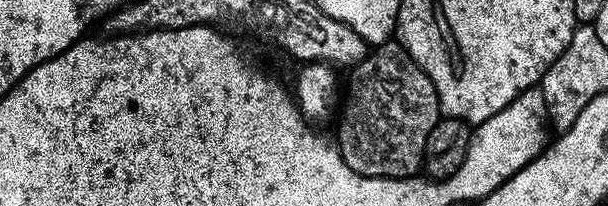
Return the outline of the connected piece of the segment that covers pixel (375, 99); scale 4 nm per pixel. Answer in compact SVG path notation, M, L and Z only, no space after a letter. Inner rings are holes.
M390 38L374 47L370 55L366 56L363 62L359 62L348 73L349 89L344 89L343 103L341 108L341 125L337 128L337 136L335 135L335 143L337 149L340 150L341 156L347 162L347 166L351 166L353 172L358 172L361 176L386 176L392 180L406 180L409 176L416 176L422 171L423 161L425 158L425 147L427 146L427 134L431 134L431 130L435 130L437 121L442 119L443 113L441 103L437 97L435 86L431 82L431 78L427 78L425 69L419 67L413 60L412 56L407 54L405 47L396 39Z

